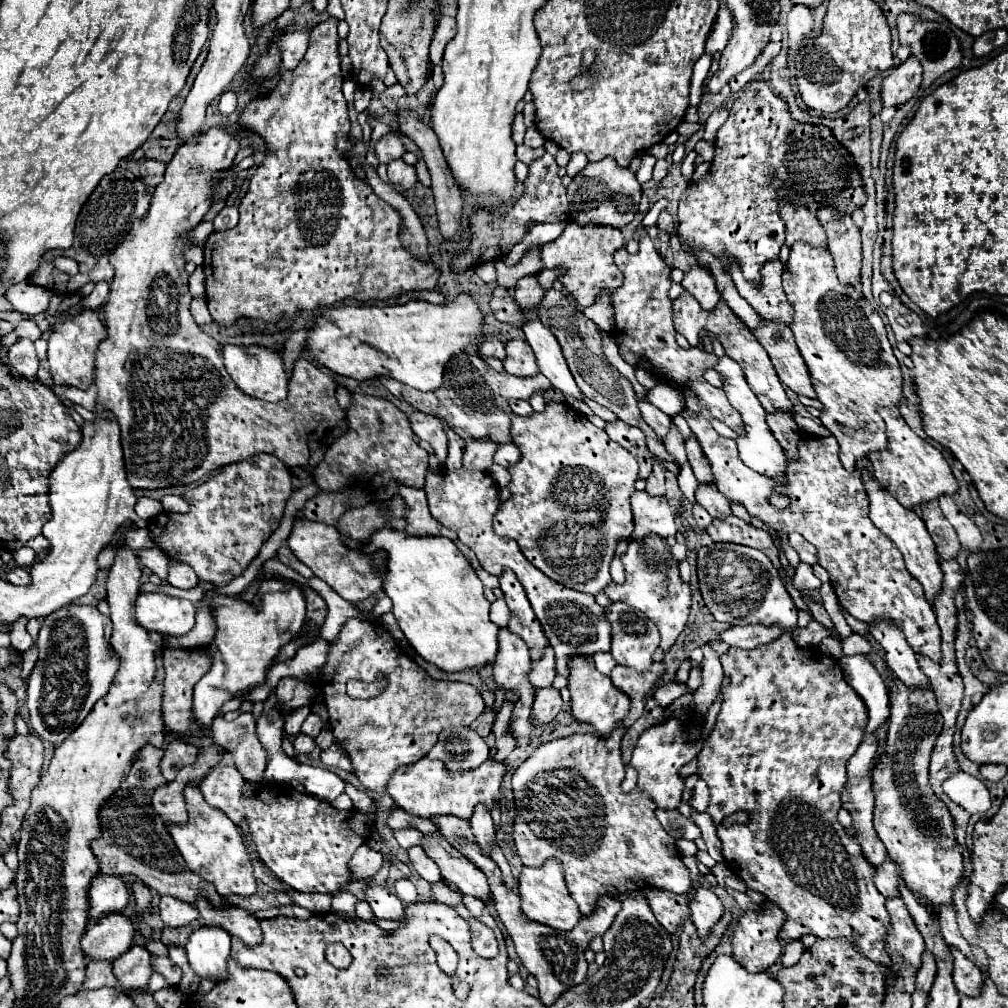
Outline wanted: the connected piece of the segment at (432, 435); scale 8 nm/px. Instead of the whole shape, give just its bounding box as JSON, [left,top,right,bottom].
[409,411,447,465]

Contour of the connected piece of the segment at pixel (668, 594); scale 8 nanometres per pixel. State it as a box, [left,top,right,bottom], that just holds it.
[605,535,691,661]

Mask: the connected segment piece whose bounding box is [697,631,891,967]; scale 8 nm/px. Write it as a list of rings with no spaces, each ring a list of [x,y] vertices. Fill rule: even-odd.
[[[785,631],[781,635],[781,639],[775,639],[767,645],[755,647],[755,649],[737,649],[737,647],[729,647],[729,651],[725,655],[721,655],[721,663],[725,669],[725,677],[729,679],[729,685],[723,691],[723,707],[717,715],[717,723],[715,729],[711,733],[711,737],[707,739],[705,747],[701,749],[701,753],[697,755],[697,775],[707,783],[711,799],[709,799],[709,807],[707,813],[713,817],[715,825],[717,825],[717,835],[723,843],[723,859],[729,867],[735,869],[737,877],[747,885],[747,889],[759,891],[763,893],[771,903],[775,903],[777,907],[781,907],[781,911],[785,911],[785,923],[781,927],[781,939],[793,941],[799,939],[805,933],[811,933],[819,939],[835,939],[835,937],[845,937],[849,939],[867,959],[871,959],[879,965],[885,965],[891,961],[891,955],[887,953],[887,943],[885,937],[889,933],[889,913],[885,909],[885,897],[875,889],[873,885],[873,873],[875,867],[871,863],[867,863],[861,855],[861,847],[857,845],[857,841],[849,835],[845,835],[843,827],[837,823],[837,811],[841,809],[841,787],[845,787],[845,779],[849,779],[847,775],[847,761],[849,757],[853,757],[853,753],[857,751],[857,747],[861,745],[861,739],[865,739],[865,723],[869,719],[867,711],[865,711],[865,703],[861,701],[861,697],[845,683],[843,679],[843,671],[839,667],[839,663],[833,657],[825,657],[819,649],[815,647],[799,647],[795,645],[793,637],[789,631]],[[739,809],[745,809],[745,813],[749,815],[747,823],[735,823],[729,829],[721,827],[721,821],[733,813],[737,813]]]

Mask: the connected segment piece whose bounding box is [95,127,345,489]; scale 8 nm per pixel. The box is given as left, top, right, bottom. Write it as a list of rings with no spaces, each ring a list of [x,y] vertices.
[[[209,127],[205,129],[193,143],[185,143],[183,147],[179,147],[179,161],[169,161],[167,169],[165,169],[165,177],[163,183],[159,183],[155,187],[153,199],[151,199],[151,207],[147,211],[147,215],[143,219],[137,221],[137,225],[133,225],[133,229],[129,231],[129,235],[117,245],[113,253],[109,255],[109,261],[115,269],[115,279],[111,283],[111,293],[109,293],[109,301],[105,305],[105,327],[107,327],[107,339],[103,339],[99,343],[97,349],[97,359],[95,359],[95,383],[99,389],[99,397],[97,397],[97,405],[103,409],[109,409],[115,413],[119,425],[121,425],[121,443],[123,443],[123,457],[125,457],[125,467],[127,467],[127,479],[135,489],[159,489],[159,487],[171,487],[171,485],[191,485],[195,481],[199,481],[201,477],[205,477],[209,471],[227,465],[227,463],[237,463],[243,459],[253,457],[255,453],[271,453],[275,457],[279,457],[287,467],[303,467],[309,461],[309,438],[324,437],[329,433],[329,427],[335,427],[345,413],[341,411],[341,407],[337,405],[335,399],[335,379],[321,371],[319,367],[315,367],[311,361],[299,357],[295,361],[293,367],[293,375],[289,379],[289,395],[283,401],[277,403],[265,403],[263,399],[253,399],[251,395],[245,395],[235,383],[233,379],[229,379],[229,373],[225,371],[223,365],[223,347],[209,335],[205,335],[193,321],[191,313],[189,313],[189,303],[191,303],[191,295],[189,295],[189,287],[187,287],[187,273],[185,273],[185,261],[183,261],[183,247],[187,243],[191,243],[187,239],[187,231],[191,227],[195,227],[197,223],[201,223],[203,215],[207,213],[209,205],[211,205],[211,187],[217,183],[217,179],[213,177],[215,171],[221,169],[229,169],[233,163],[235,153],[239,151],[239,143],[231,143],[233,137],[223,129],[223,127]]]

